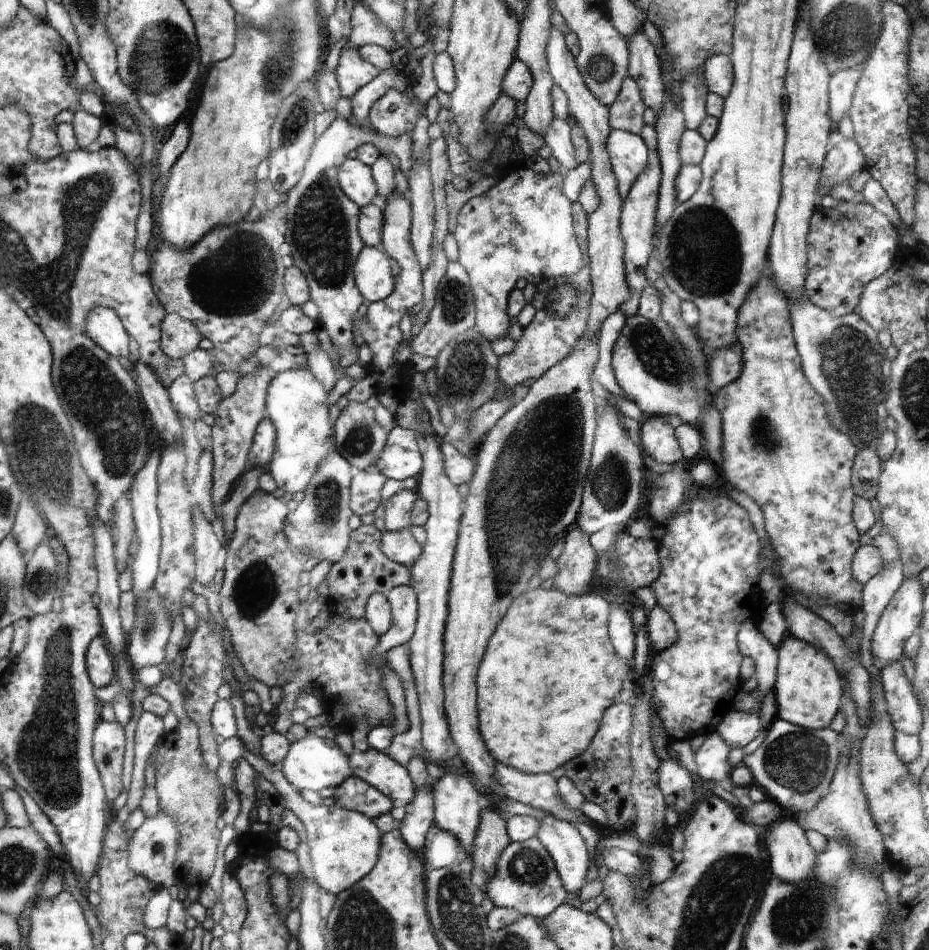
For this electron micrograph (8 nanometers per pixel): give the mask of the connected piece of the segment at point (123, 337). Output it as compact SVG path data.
M98 306L98 308L92 310L90 316L88 316L87 331L88 334L91 335L100 346L104 347L104 350L110 352L110 354L113 354L118 358L124 358L124 356L130 359L135 358L132 350L130 350L130 346L132 346L131 334L128 332L123 318L120 318L120 315L115 308Z

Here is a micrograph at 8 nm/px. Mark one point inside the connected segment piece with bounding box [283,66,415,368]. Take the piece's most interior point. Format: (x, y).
(323, 235)

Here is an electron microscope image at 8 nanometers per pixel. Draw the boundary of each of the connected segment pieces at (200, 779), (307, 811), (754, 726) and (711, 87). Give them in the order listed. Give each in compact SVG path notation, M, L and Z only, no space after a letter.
M170 672L166 675L164 682L152 688L150 692L158 692L160 696L169 700L172 703L173 712L179 719L179 725L165 733L151 757L156 758L157 789L162 809L178 822L178 830L182 834L177 868L184 870L182 866L184 858L192 852L192 858L186 858L186 874L190 876L194 874L194 870L198 870L198 876L202 876L204 882L208 882L218 862L221 829L218 828L218 820L224 816L224 810L229 804L224 796L224 785L220 783L218 774L212 774L208 769L201 742L201 728L195 720L190 718L181 682L176 682Z
M239 734L226 739L220 745L222 760L237 764L246 759L259 776L269 780L270 784L282 795L285 808L292 810L296 818L302 821L307 832L307 844L310 847L316 884L322 891L334 896L358 884L359 880L362 880L374 868L378 854L380 854L382 834L372 819L368 818L368 815L344 807L309 803L302 798L301 793L288 782L287 778L284 778L279 765L268 764L260 754L248 750L244 742Z
M732 711L727 714L720 725L720 735L724 742L728 742L732 748L742 748L750 744L762 730L762 722L757 712Z
M718 53L708 58L702 76L708 91L725 99L734 84L733 64L730 55Z

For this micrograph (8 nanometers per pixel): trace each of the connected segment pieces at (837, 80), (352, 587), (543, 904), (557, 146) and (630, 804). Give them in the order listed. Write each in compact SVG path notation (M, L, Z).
M846 68L832 74L831 80L831 116L837 126L849 114L851 102L861 69Z
M361 524L358 529L351 532L347 553L338 562L332 564L327 576L327 596L331 596L334 614L348 617L350 620L360 620L366 616L365 604L371 594L387 595L392 587L410 584L410 570L405 565L398 564L384 556L380 548L382 536L383 532L380 532L373 524Z
M537 836L525 841L511 841L500 854L494 877L483 888L488 890L488 898L495 907L508 907L520 911L520 914L542 920L566 903L570 895L563 885L551 853Z
M554 116L543 139L545 144L550 147L553 157L559 162L560 167L570 170L578 165L574 143L571 141L571 126L568 124L568 118Z
M625 698L606 708L600 728L587 752L564 765L569 778L587 802L597 804L608 815L608 825L615 831L625 828L634 819L635 806L631 793L634 764L631 762L632 705Z

